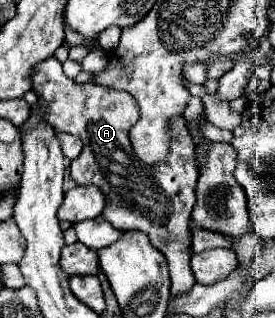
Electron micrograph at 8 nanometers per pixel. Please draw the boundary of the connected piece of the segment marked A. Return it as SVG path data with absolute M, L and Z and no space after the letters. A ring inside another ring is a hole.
M51 56L35 66L33 90L39 96L45 122L57 132L69 132L83 140L83 152L71 162L71 178L79 186L93 184L105 194L105 210L101 216L119 230L141 230L149 236L149 242L161 250L169 262L171 272L171 298L187 292L193 284L193 272L189 268L191 258L191 210L195 206L197 168L193 160L193 140L185 126L183 116L171 118L173 152L167 162L145 166L133 152L129 142L129 128L139 118L137 102L123 90L109 90L97 84L77 84L67 78L61 62Z

